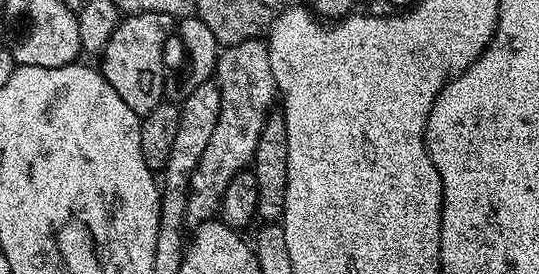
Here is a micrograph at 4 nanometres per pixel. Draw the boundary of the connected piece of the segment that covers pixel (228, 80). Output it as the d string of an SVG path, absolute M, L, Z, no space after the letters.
M254 37L245 43L226 46L215 64L213 80L221 91L221 115L205 146L205 155L201 155L201 163L197 163L197 171L193 171L191 186L187 188L187 215L195 223L210 221L219 213L225 187L255 160L261 127L265 127L273 112L271 104L277 101L266 40Z

